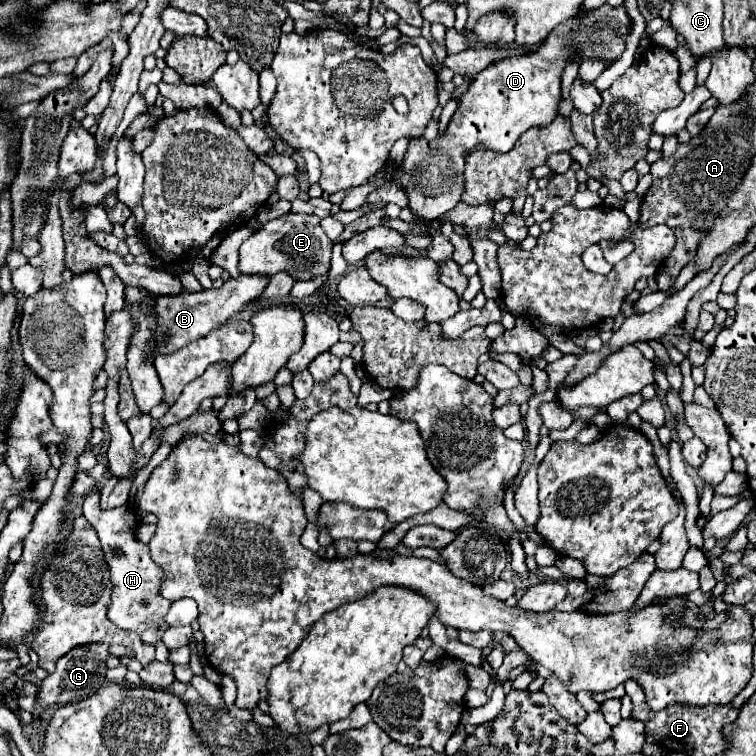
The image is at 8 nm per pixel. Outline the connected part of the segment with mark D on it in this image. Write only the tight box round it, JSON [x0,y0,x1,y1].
[394,5,630,221]

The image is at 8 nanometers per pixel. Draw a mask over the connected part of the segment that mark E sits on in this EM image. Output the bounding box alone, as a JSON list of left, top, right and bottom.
[238,213,332,281]

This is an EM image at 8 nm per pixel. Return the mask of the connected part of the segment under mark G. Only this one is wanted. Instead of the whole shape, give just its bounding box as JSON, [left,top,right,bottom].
[32,645,108,721]

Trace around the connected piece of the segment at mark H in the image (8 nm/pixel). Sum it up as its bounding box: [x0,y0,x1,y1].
[82,493,170,645]

